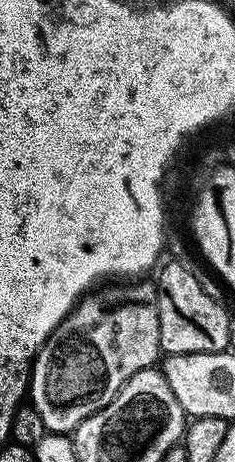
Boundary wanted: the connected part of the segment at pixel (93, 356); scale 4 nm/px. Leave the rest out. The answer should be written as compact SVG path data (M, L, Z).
M137 280L126 290L117 290L114 294L90 292L73 307L51 332L51 336L37 353L33 361L33 373L29 375L28 397L31 404L43 416L43 424L50 434L72 435L87 416L107 408L111 400L135 376L135 372L150 369L163 351L159 340L159 312L157 311L157 288L152 281Z

